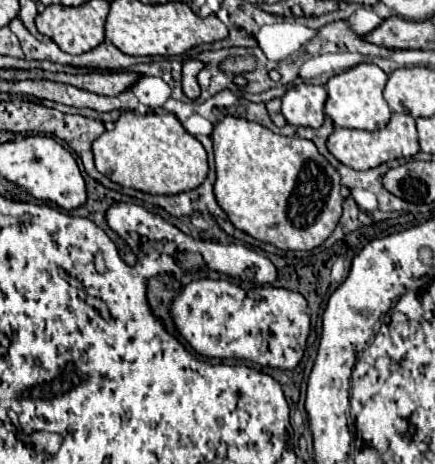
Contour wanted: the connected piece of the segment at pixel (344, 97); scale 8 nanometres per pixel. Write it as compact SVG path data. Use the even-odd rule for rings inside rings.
M359 64L353 66L341 74L335 74L327 84L327 104L325 104L325 114L333 120L335 126L341 128L357 128L357 130L379 130L383 128L389 118L391 110L383 98L383 88L387 82L387 74L375 66L375 64Z

